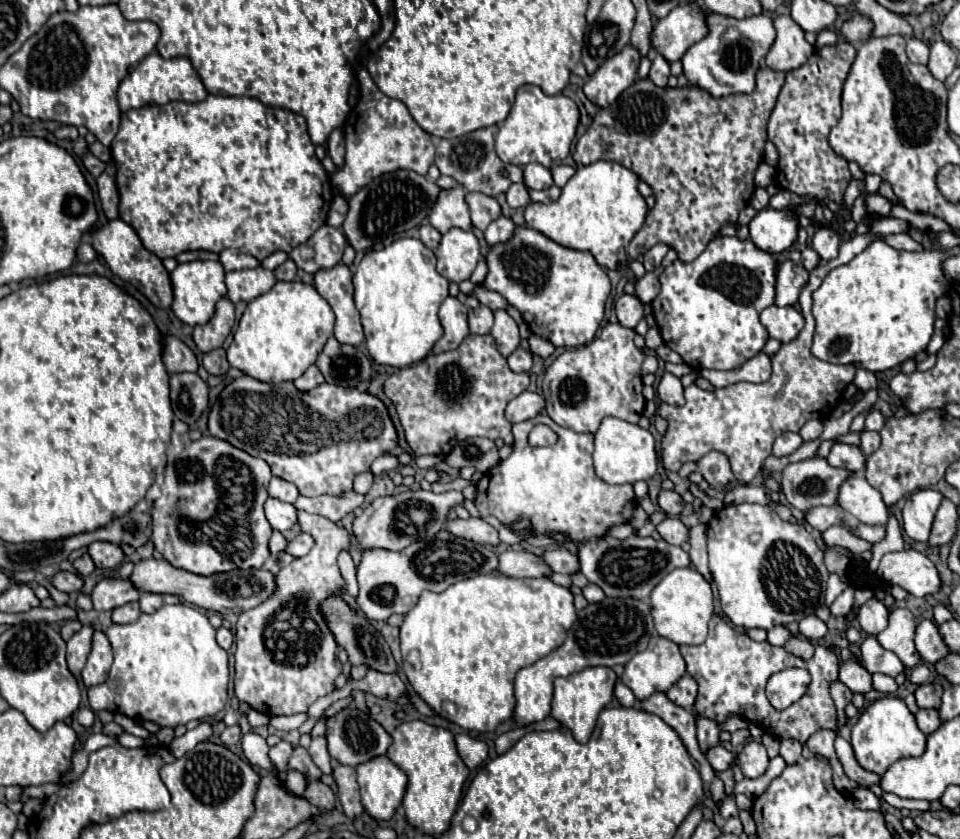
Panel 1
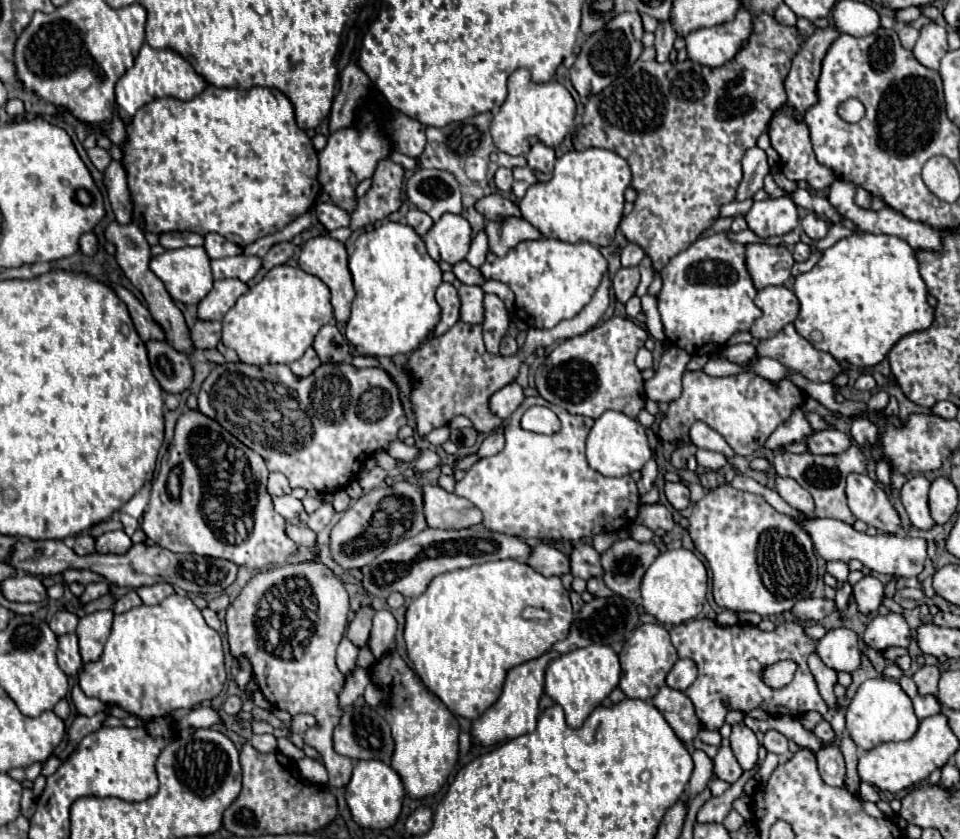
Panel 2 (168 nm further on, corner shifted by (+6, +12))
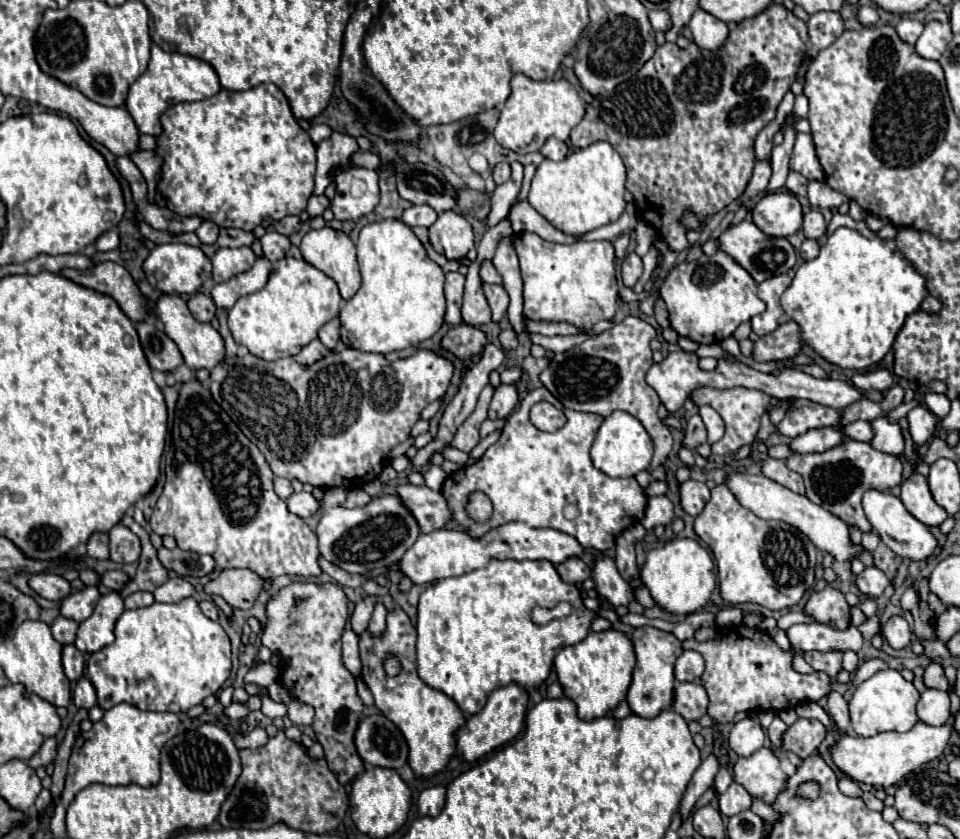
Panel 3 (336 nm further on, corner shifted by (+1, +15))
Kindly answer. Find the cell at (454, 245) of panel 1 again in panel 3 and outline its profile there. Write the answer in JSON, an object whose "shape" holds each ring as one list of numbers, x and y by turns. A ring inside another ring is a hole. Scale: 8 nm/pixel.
{"shape":[[456,211,440,213,436,223,428,231,432,247,438,253,444,253,448,259,464,257,470,249,474,249,472,225,466,221,462,213]]}

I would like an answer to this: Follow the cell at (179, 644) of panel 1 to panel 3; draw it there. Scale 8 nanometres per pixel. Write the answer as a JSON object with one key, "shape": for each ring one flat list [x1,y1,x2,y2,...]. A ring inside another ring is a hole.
{"shape":[[196,597,178,603,152,603,140,609,126,609,116,623,114,643,92,653,86,665,86,677,98,693,98,705,110,709,118,703,130,703,146,711,188,711,200,705,208,695,216,695,230,677,230,639,218,621,210,621,198,607]]}

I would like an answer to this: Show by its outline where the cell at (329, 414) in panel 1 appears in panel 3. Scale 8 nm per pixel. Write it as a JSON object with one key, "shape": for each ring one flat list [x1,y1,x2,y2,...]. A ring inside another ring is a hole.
{"shape":[[358,349,332,351,314,365,298,365,292,357,264,361,260,357,246,355,224,359,210,371,210,393,240,431,264,453,274,475,298,479,322,489,344,487,352,491,380,475,386,465,386,455,392,447,408,439,420,411,446,393,452,371,452,363,432,351,418,351,412,357,398,359,396,381,394,363,386,361,384,355,364,353]]}

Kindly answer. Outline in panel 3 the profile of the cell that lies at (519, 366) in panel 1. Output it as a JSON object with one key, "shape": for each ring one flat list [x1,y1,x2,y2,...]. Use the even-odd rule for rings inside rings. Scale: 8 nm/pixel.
{"shape":[[512,329,502,331,502,333,500,333,500,345,502,345,502,349,504,349,504,351,512,351,512,349,516,349,516,347,518,347,516,333,514,333]]}

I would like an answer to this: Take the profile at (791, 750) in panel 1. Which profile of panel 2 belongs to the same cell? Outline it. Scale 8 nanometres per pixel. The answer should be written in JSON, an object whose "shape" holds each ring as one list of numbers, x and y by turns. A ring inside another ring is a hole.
{"shape":[[767,730,765,732,765,738,763,738,763,746,767,752,773,752,773,754,785,754,787,752,787,744,789,740,779,734,777,730]]}

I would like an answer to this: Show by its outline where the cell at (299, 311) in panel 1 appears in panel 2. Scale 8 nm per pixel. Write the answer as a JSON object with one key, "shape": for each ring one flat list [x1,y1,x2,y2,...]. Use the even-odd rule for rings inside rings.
{"shape":[[281,264,243,294,223,318,223,344,235,350,245,364,291,364,313,344,321,326,333,320,329,288,313,274]]}

